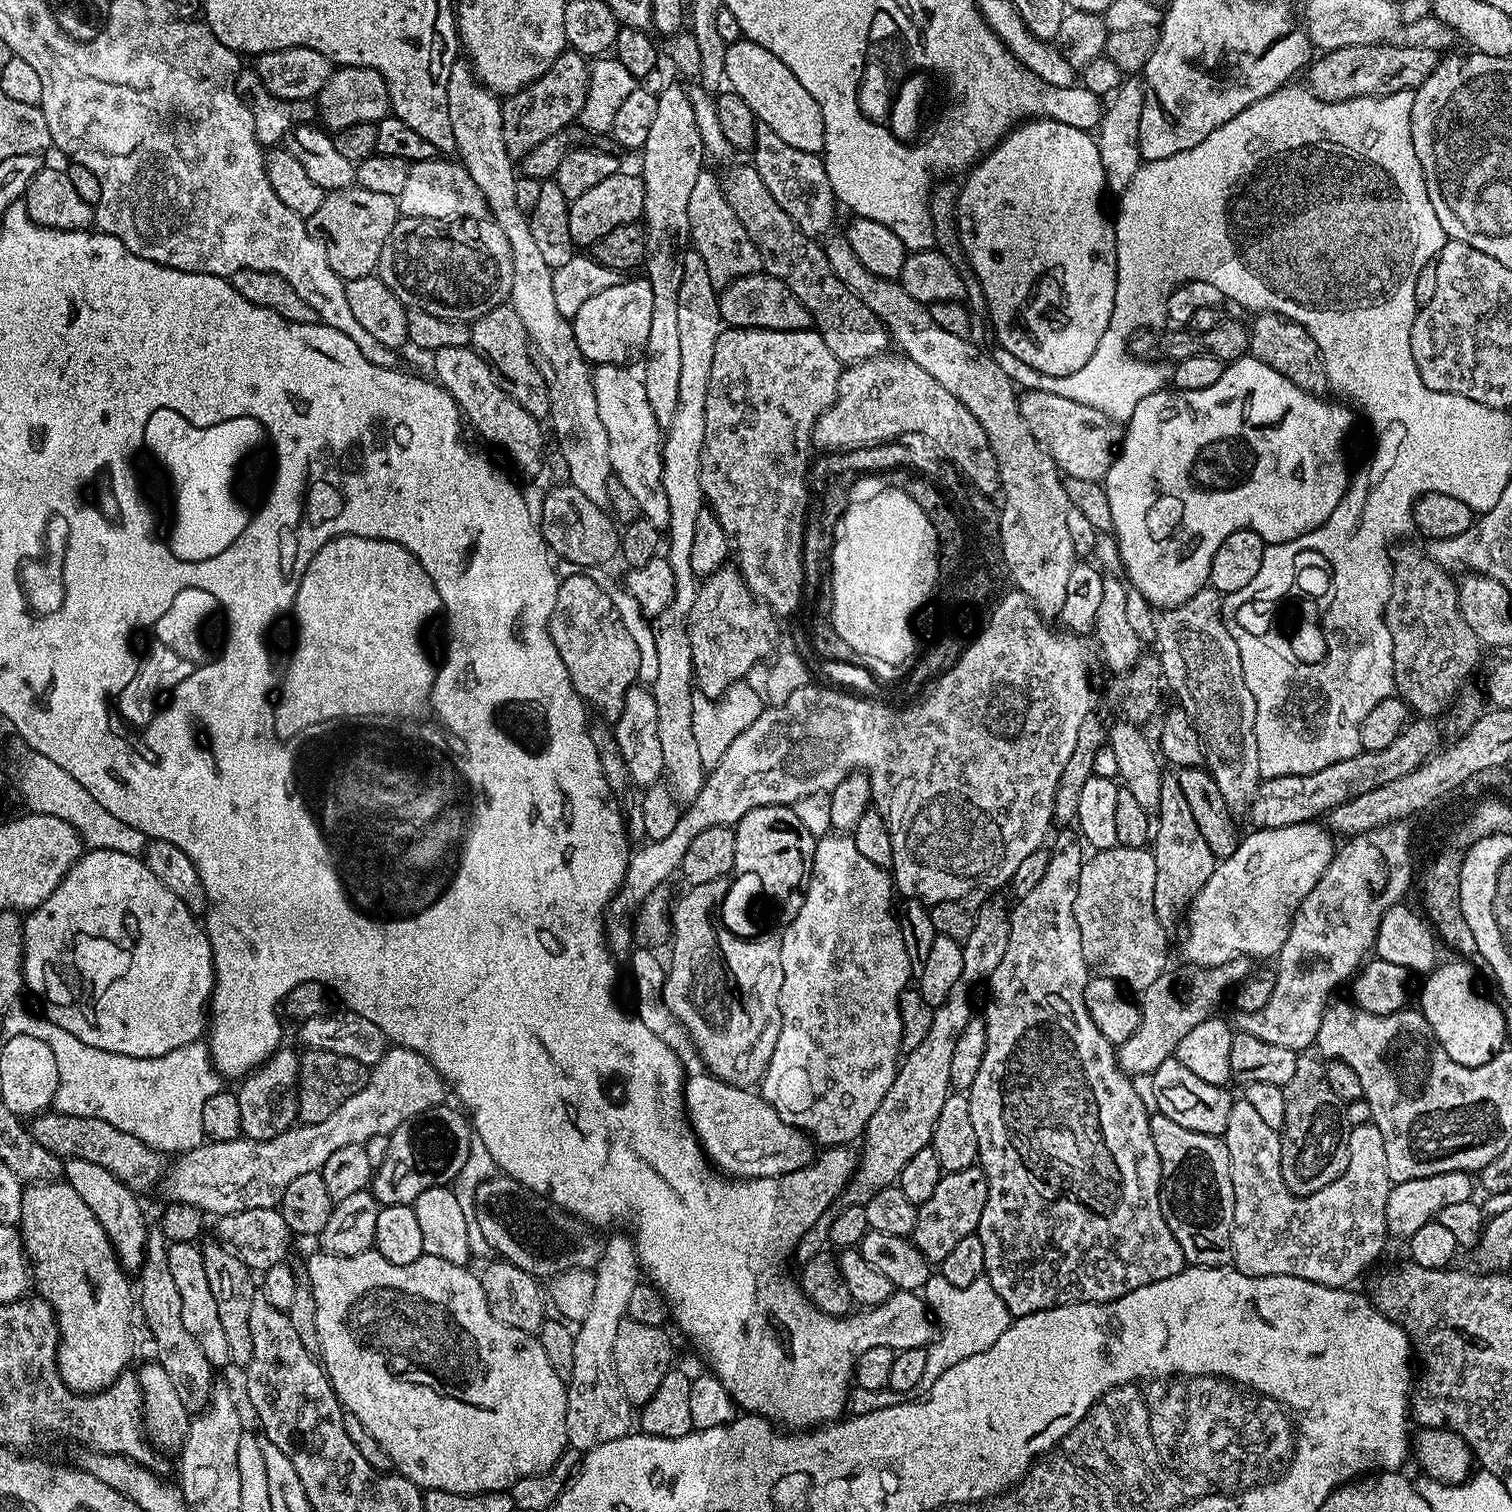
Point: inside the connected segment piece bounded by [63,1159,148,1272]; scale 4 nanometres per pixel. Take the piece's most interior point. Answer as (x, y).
(115, 1205)

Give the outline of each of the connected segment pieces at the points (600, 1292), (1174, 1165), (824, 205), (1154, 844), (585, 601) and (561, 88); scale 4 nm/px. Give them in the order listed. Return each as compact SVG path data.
M612 1236L603 1245L600 1260L597 1262L594 1278L594 1302L584 1320L579 1321L574 1332L574 1370L566 1381L568 1401L566 1402L566 1434L571 1447L583 1454L594 1446L607 1440L629 1435L634 1428L634 1406L626 1398L622 1386L618 1382L618 1374L614 1366L614 1337L618 1334L618 1326L628 1315L630 1294L634 1294L636 1285L641 1283L642 1269L640 1259L636 1256L636 1245L633 1237Z
M1153 1111L1148 1117L1154 1150L1160 1159L1160 1205L1166 1226L1178 1238L1189 1265L1223 1268L1233 1263L1232 1228L1235 1226L1234 1182L1231 1181L1230 1150L1223 1139L1178 1126L1166 1114Z
M757 125L753 135L753 168L758 170L762 182L778 206L789 214L791 220L798 226L800 232L813 238L827 235L834 220L834 206L836 199L830 186L829 175L826 174L824 161L817 154L804 150L797 150L779 138L778 134L764 125Z
M1168 770L1162 778L1162 798L1160 810L1154 820L1154 839L1150 844L1150 851L1154 858L1156 873L1154 874L1154 910L1158 914L1158 922L1165 930L1172 930L1176 924L1176 908L1187 909L1193 898L1206 886L1210 874L1214 874L1218 857L1206 846L1206 838L1202 838L1202 830L1194 823L1194 814L1190 811L1190 802L1186 802L1186 794L1182 794L1182 786L1178 786L1176 772Z
M575 574L560 580L548 633L581 700L593 713L601 712L605 721L614 722L622 714L624 695L638 680L638 646L626 632L609 595L596 578L588 576L591 575Z
M566 50L551 64L550 70L542 78L536 79L530 86L511 94L503 101L503 138L507 152L514 160L522 159L542 140L559 135L571 121L573 123L579 117L588 93L588 69L585 57Z

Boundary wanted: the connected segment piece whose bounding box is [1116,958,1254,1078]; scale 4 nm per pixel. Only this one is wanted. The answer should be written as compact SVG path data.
M1237 958L1235 960L1231 960L1230 962L1226 962L1225 964L1214 966L1213 968L1201 968L1198 964L1189 963L1185 963L1183 967L1184 968L1175 968L1175 966L1169 967L1160 977L1158 977L1158 979L1156 979L1155 982L1150 982L1150 986L1146 986L1139 993L1138 1003L1140 1005L1140 1025L1138 1026L1138 1030L1136 1030L1134 1034L1130 1034L1130 1038L1126 1042L1122 1042L1116 1048L1116 1063L1119 1064L1123 1072L1127 1072L1128 1075L1133 1078L1140 1078L1139 1076L1142 1075L1143 1072L1145 1072L1145 1074L1156 1072L1158 1070L1158 1066L1162 1066L1162 1062L1173 1059L1176 1054L1176 1047L1178 1046L1178 1042L1182 1042L1182 1038L1186 1038L1186 1034L1190 1034L1190 1030L1194 1030L1194 1026L1198 1026L1198 1022L1209 1019L1210 1014L1215 1013L1212 1011L1214 1011L1215 1008L1219 1006L1220 999L1222 999L1224 996L1224 991L1226 991L1227 988L1228 991L1235 989L1236 985L1239 984L1240 981L1243 980L1249 972L1253 971L1254 964L1251 959Z

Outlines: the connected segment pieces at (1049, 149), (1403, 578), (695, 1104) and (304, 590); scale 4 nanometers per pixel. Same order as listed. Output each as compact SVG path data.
M1025 120L1009 131L1008 135L979 161L963 177L960 197L956 204L956 232L960 236L960 248L964 259L976 273L985 294L986 316L992 319L992 328L996 331L995 343L999 347L1010 350L1014 358L1026 362L1034 370L1051 376L1074 374L1074 370L1082 370L1094 350L1098 350L1098 342L1102 342L1102 334L1106 334L1106 326L1110 326L1110 314L1114 314L1114 290L1116 289L1116 230L1110 216L1104 213L1100 199L1106 196L1104 183L1104 167L1102 158L1098 158L1096 137L1091 131L1074 126L1066 126L1066 122L1057 120Z
M1401 543L1391 549L1392 593L1388 605L1384 608L1384 625L1392 635L1392 657L1396 680L1395 691L1413 713L1422 718L1436 718L1444 706L1461 691L1464 679L1472 672L1472 667L1480 658L1482 645L1480 639L1466 626L1458 606L1458 584L1449 573L1428 557L1423 547Z
M700 1070L697 1076L689 1075L684 1082L684 1111L692 1125L704 1155L721 1173L732 1178L779 1176L783 1178L794 1170L802 1170L814 1159L814 1144L800 1129L790 1126L760 1095L759 1091L735 1088L725 1080Z
M336 536L330 542L326 542L314 554L310 566L306 566L306 574L302 574L294 613L296 612L296 649L292 652L292 661L288 664L288 673L284 676L284 685L279 685L278 699L274 704L276 717L274 726L276 735L281 740L291 741L291 736L296 736L299 732L304 732L307 728L312 728L315 724L321 726L329 722L339 722L349 718L408 718L411 712L416 712L420 707L427 705L430 700L432 684L436 680L434 663L430 657L424 653L424 644L420 641L420 631L424 628L424 623L432 615L441 611L442 605L440 595L434 586L434 582L426 574L426 570L402 546L398 546L389 540L379 540L378 538L362 538L361 536Z

